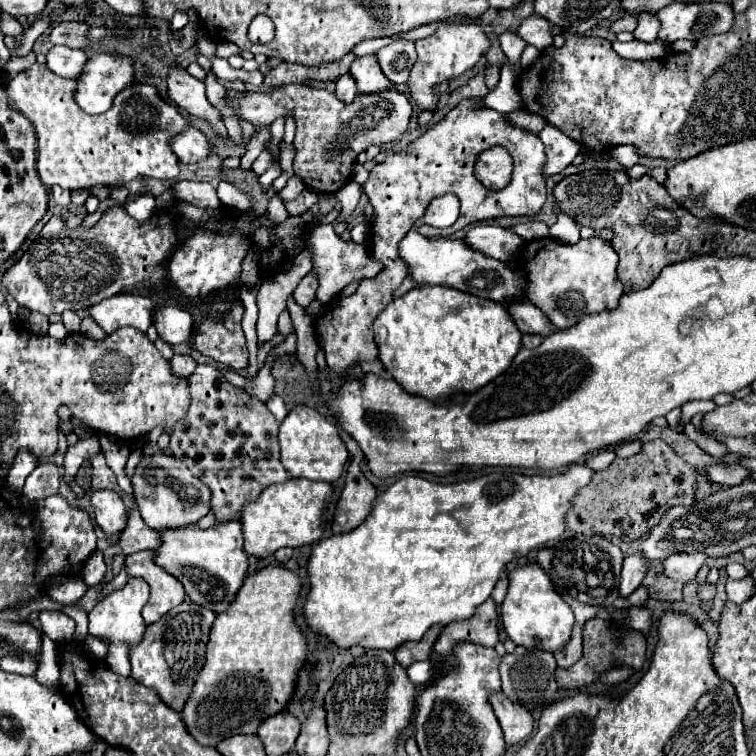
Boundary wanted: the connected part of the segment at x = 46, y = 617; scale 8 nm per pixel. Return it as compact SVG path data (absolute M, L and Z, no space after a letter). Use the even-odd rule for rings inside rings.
M45 610L45 612L41 612L39 620L41 620L43 634L47 634L49 638L73 638L75 622L69 616L65 616L63 612Z

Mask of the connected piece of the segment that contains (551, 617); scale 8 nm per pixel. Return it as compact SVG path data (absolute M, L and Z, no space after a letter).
M527 564L515 568L509 574L509 592L501 604L501 622L509 638L517 646L525 648L541 648L555 652L565 642L569 642L571 626L573 626L573 610L571 606L555 592L549 576L537 564Z

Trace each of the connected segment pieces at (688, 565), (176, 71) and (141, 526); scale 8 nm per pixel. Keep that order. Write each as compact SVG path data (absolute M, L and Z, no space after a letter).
M694 552L693 554L671 554L663 560L663 574L675 582L691 584L699 572L699 568L705 562L705 553Z
M177 64L169 68L167 82L169 82L169 98L173 104L185 108L191 116L197 116L203 122L207 122L217 136L227 136L227 128L221 120L219 110L211 106L205 96L205 82L195 80Z
M133 506L129 512L127 528L119 536L119 544L125 554L131 554L131 552L139 552L139 550L157 550L161 540L159 540L159 532L149 528L143 522L137 506Z

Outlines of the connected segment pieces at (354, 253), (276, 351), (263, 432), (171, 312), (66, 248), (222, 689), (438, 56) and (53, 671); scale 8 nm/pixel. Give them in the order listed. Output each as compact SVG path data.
M321 224L317 228L311 230L311 238L307 236L309 248L313 252L313 272L319 278L319 290L317 290L317 300L327 302L333 294L337 294L341 288L345 288L351 282L359 282L365 278L375 278L381 272L381 262L373 260L371 256L367 256L367 250L363 244L355 244L355 242L343 242L335 230L333 224Z
M293 332L285 338L285 341L283 343L272 348L272 350L269 353L269 356L272 356L274 358L275 356L281 356L286 353L292 353L292 354L295 353L296 341L297 341L297 336L296 333Z
M199 364L189 376L189 392L189 410L171 432L171 454L185 460L187 468L211 488L211 512L219 522L237 520L245 502L255 500L269 484L287 480L279 460L279 424L263 402L229 384L209 364Z
M157 306L153 310L153 326L159 338L171 346L187 342L193 334L193 316L177 306Z
M113 206L95 226L73 230L65 226L61 216L51 216L41 236L5 272L3 286L19 306L41 314L87 310L105 298L133 288L167 290L165 262L179 242L175 224L177 214L169 208L157 208L149 220L139 224L125 214L123 206Z
M265 566L259 572L249 574L243 580L243 586L239 588L231 606L217 614L207 642L205 664L183 706L183 722L189 734L201 746L217 746L221 740L235 734L255 734L257 726L265 718L285 710L293 694L297 670L303 666L307 656L305 636L301 634L293 618L293 608L299 590L301 580L297 574L281 566Z
M439 24L439 28L431 36L417 40L415 46L419 58L411 68L411 76L407 80L409 94L417 106L433 108L437 104L437 100L433 100L435 86L453 80L465 70L473 68L475 62L489 50L489 38L477 24Z
M43 636L43 654L41 654L41 666L35 674L37 680L43 682L43 686L49 686L57 690L57 660L55 660L55 642Z

